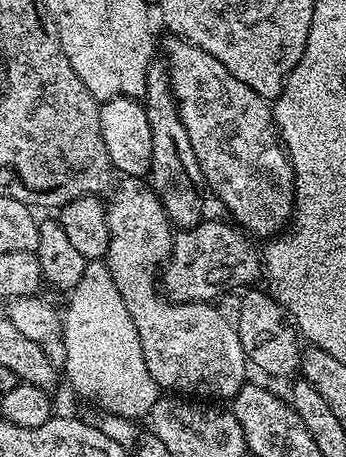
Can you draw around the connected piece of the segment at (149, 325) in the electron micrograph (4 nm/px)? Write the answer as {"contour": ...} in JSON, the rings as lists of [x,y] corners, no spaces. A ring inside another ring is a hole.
{"contour":[[[121,178],[115,184],[110,198],[112,200],[107,200],[106,203],[110,229],[110,245],[106,256],[108,279],[116,286],[116,291],[124,302],[123,310],[130,320],[144,368],[165,392],[175,393],[180,397],[195,397],[200,401],[220,401],[220,398],[224,398],[224,401],[232,400],[244,388],[249,378],[248,371],[250,372],[250,364],[242,349],[235,322],[229,316],[227,319],[211,302],[173,303],[162,294],[158,286],[158,276],[172,251],[174,228],[158,197],[143,178]]]}

